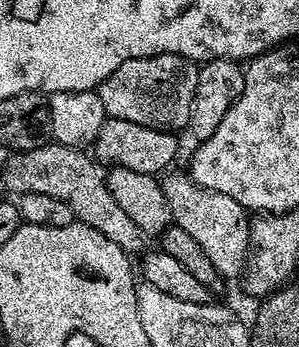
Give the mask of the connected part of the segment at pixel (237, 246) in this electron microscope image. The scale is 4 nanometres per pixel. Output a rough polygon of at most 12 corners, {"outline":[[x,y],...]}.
{"outline":[[185,171],[161,181],[173,223],[223,278],[252,251],[247,209]]}

